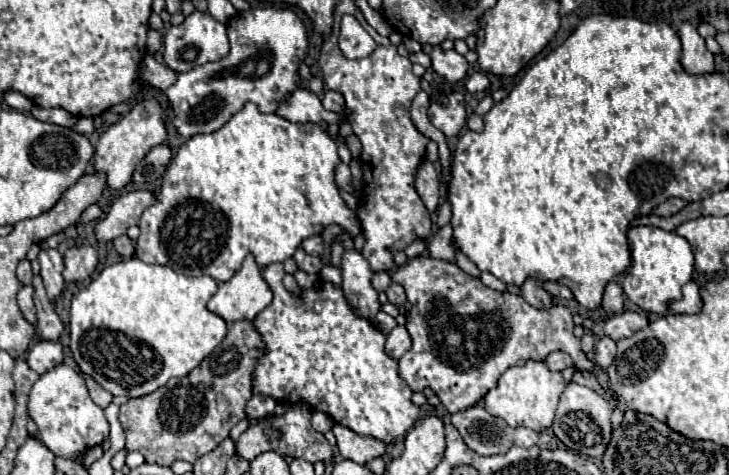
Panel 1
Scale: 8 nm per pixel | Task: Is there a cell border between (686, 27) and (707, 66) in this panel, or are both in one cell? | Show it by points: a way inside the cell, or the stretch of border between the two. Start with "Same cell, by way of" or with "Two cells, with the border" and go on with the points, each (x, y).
Same cell, by way of (696, 57)

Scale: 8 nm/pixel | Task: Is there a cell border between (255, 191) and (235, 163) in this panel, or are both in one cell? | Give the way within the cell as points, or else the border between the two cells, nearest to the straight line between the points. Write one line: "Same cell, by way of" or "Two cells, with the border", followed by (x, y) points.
Same cell, by way of (247, 186)

